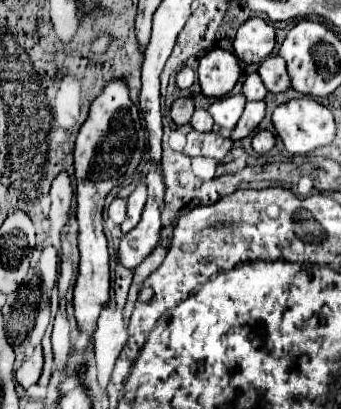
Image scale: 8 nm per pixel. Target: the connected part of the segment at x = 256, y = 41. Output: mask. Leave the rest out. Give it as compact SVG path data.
M249 18L233 40L235 56L245 64L263 62L275 46L275 28L269 26L263 18Z

